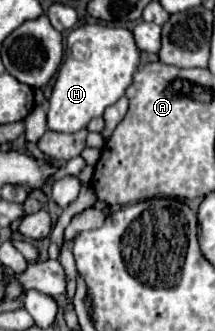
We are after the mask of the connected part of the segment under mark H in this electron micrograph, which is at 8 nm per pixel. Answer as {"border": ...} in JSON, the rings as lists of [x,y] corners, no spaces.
{"border":[[[98,23],[72,29],[66,39],[66,59],[48,101],[48,129],[76,133],[84,129],[90,119],[102,117],[104,109],[124,95],[138,63],[140,51],[128,29]]]}

